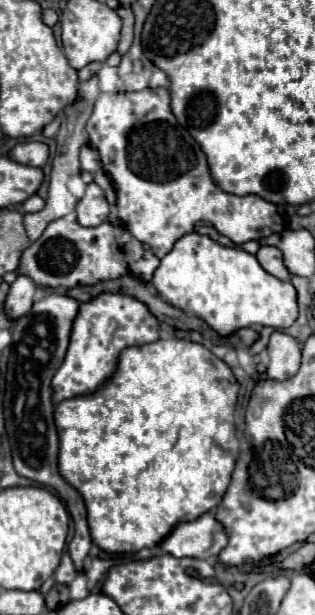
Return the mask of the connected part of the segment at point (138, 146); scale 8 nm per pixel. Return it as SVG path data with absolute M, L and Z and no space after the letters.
M143 89L137 93L101 93L85 131L89 135L89 145L97 147L103 169L109 173L117 189L117 217L127 227L127 231L137 241L149 245L159 259L173 249L179 237L193 231L195 221L211 223L235 245L251 239L263 241L275 233L285 231L285 219L279 215L273 203L261 199L259 195L237 197L219 189L209 173L209 165L199 143L177 123L175 115L171 113L167 89Z

